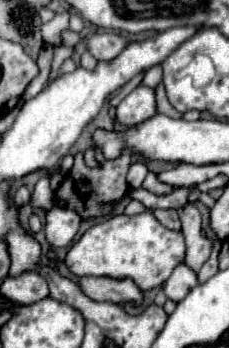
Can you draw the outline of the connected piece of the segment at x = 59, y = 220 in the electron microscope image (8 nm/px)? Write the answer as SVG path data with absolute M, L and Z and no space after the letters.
M54 207L52 211L48 211L46 215L46 239L52 247L66 247L74 235L78 233L82 219L76 211L66 209L66 207Z

